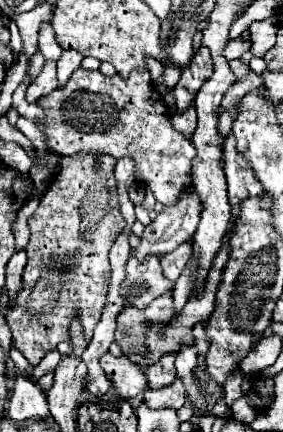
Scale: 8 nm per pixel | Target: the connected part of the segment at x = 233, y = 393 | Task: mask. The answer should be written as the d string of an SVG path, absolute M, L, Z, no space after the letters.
M238 371L236 374L232 374L230 378L227 378L226 382L223 384L223 390L227 402L227 410L229 412L231 410L231 404L243 395L241 389L242 379L243 373Z

